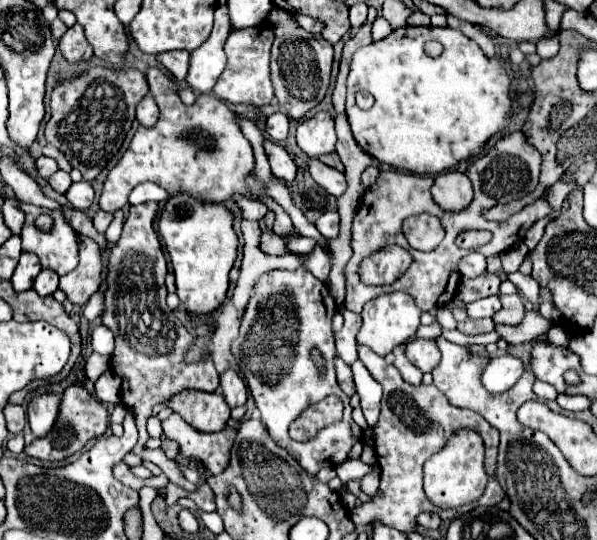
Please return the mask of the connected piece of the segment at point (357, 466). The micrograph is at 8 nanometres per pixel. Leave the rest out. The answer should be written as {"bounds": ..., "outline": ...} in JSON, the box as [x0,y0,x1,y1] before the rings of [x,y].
{"bounds":[336,459,374,485],"outline":[[[346,459],[344,463],[340,463],[340,465],[336,467],[342,485],[344,485],[346,481],[350,481],[350,479],[362,479],[362,477],[364,477],[368,471],[372,471],[372,469],[374,469],[374,465],[366,465],[366,463],[362,463],[362,461],[358,461],[358,459]]]}

